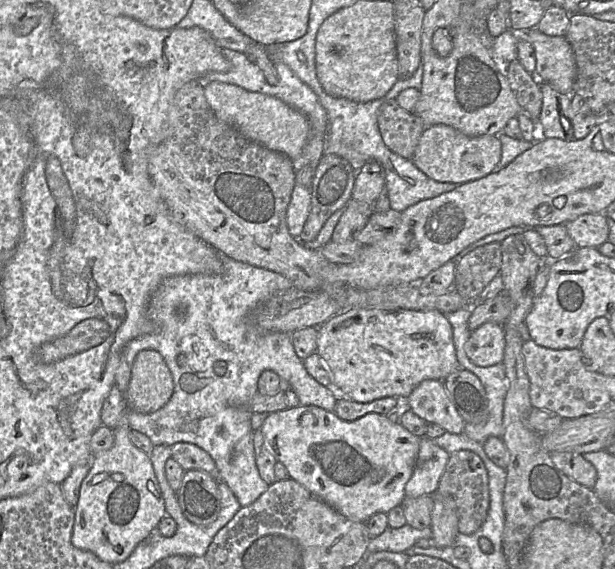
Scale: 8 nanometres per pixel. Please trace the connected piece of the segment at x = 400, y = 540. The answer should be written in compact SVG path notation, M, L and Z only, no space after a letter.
M407 523L399 528L388 526L380 535L372 538L366 553L378 551L405 552L420 538L432 539L432 530L428 526L423 529L414 528Z

